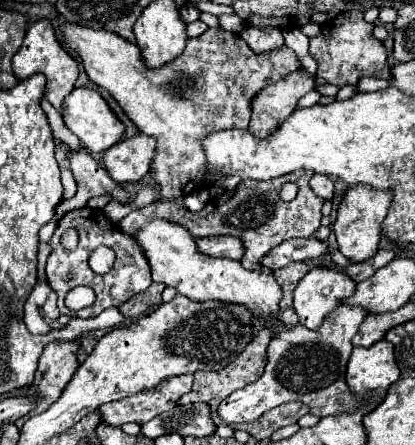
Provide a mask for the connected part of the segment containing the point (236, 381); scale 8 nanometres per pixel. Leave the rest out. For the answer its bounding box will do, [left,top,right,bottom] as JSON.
[179,324,271,416]

